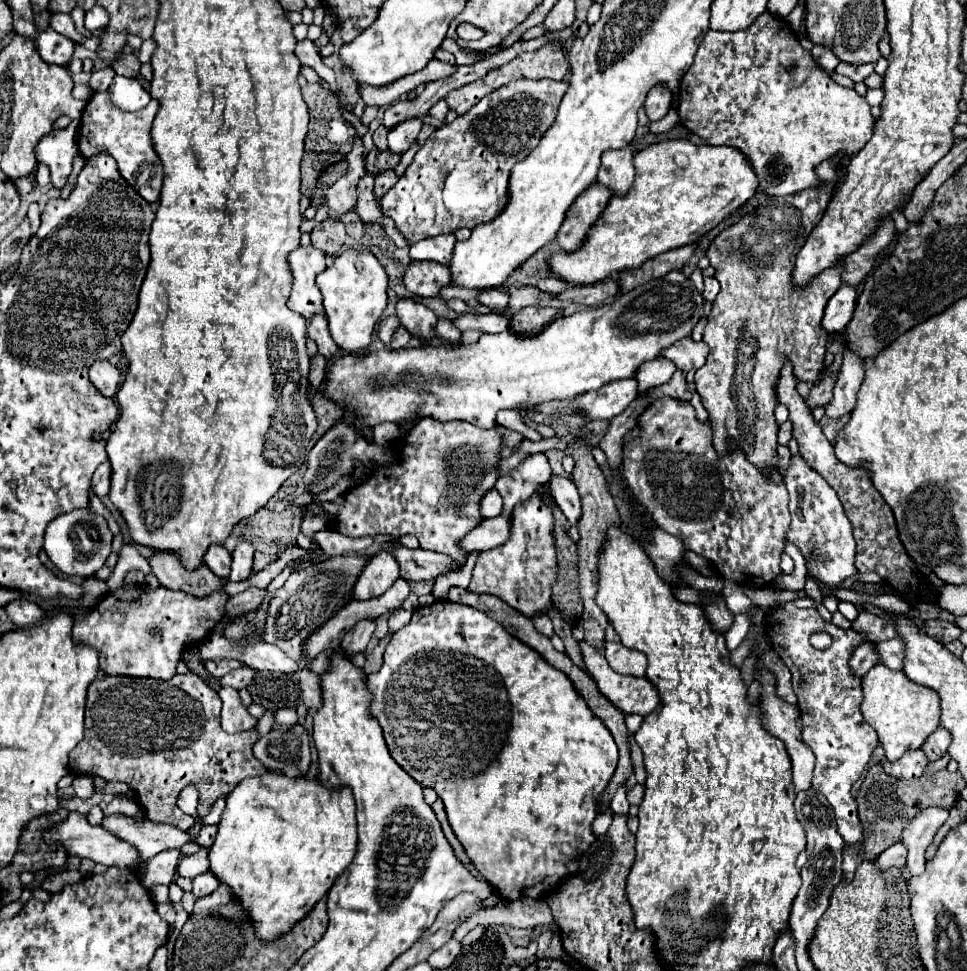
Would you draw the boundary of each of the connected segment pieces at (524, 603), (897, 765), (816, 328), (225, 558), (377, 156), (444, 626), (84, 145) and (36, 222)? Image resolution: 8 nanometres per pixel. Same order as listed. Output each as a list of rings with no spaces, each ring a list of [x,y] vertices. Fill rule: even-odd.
[[[549,482],[543,484],[525,502],[519,502],[511,514],[509,540],[497,548],[479,554],[473,568],[469,592],[491,594],[515,608],[527,618],[547,614],[551,608],[551,586],[557,582],[557,552],[553,538],[553,510],[545,502],[549,496]]]
[[[911,750],[907,754],[903,754],[899,760],[889,762],[883,760],[881,768],[887,776],[891,776],[893,780],[911,780],[911,778],[919,778],[927,766],[927,758],[923,756],[921,750]]]
[[[837,158],[823,162],[817,168],[817,174],[823,180],[821,188],[803,190],[785,196],[783,200],[773,198],[769,206],[763,204],[755,208],[753,214],[745,214],[739,222],[725,228],[707,250],[721,292],[713,302],[703,330],[703,342],[709,346],[709,356],[705,366],[695,372],[695,384],[701,402],[709,412],[715,452],[719,456],[731,452],[731,440],[737,440],[737,446],[747,454],[747,460],[761,472],[779,470],[779,424],[773,414],[777,406],[775,388],[779,372],[785,360],[789,360],[793,364],[793,376],[799,382],[817,384],[821,380],[827,344],[821,318],[827,300],[841,286],[843,262],[819,274],[811,280],[811,286],[803,290],[791,286],[795,254],[821,220],[833,194],[833,182],[839,176]]]
[[[215,546],[207,550],[205,556],[205,564],[209,566],[209,570],[219,576],[219,578],[227,578],[231,572],[231,554],[223,548],[223,546]]]
[[[373,148],[373,150],[367,154],[365,170],[367,170],[369,174],[377,176],[377,174],[381,174],[381,172],[389,170],[389,168],[395,168],[395,166],[399,164],[399,160],[401,160],[401,156],[395,156],[395,154],[391,154],[389,150],[379,152],[377,148]]]
[[[437,600],[429,606],[419,606],[413,612],[413,618],[407,626],[403,626],[399,632],[393,634],[385,656],[383,656],[383,666],[379,672],[367,676],[367,690],[373,694],[371,702],[371,716],[379,722],[383,728],[385,744],[391,754],[391,758],[409,774],[413,776],[423,788],[433,788],[437,796],[443,800],[447,820],[465,848],[465,854],[477,868],[477,872],[499,892],[503,900],[515,900],[515,888],[517,890],[529,890],[535,888],[537,884],[543,886],[545,894],[551,894],[563,880],[569,876],[581,876],[585,880],[593,878],[599,874],[599,870],[605,870],[605,862],[597,868],[595,874],[591,872],[591,860],[597,856],[597,852],[611,852],[611,840],[609,834],[605,836],[595,836],[591,832],[591,824],[599,814],[601,808],[601,796],[611,782],[615,768],[617,768],[617,746],[603,726],[603,722],[597,716],[591,716],[587,712],[587,704],[575,696],[575,688],[571,688],[571,680],[563,676],[557,668],[551,668],[535,650],[527,648],[523,642],[515,640],[505,628],[499,628],[495,620],[489,616],[483,616],[483,612],[475,608],[467,608],[461,604],[451,604],[449,600]]]
[[[95,92],[91,96],[91,100],[85,104],[83,110],[83,118],[79,124],[79,132],[77,132],[77,144],[79,144],[79,154],[89,160],[99,152],[107,152],[115,158],[117,162],[117,170],[119,174],[135,188],[135,192],[151,202],[159,200],[161,194],[161,184],[163,184],[163,166],[159,164],[159,158],[153,150],[153,142],[151,142],[151,122],[157,114],[159,106],[155,100],[149,102],[149,106],[145,106],[143,110],[137,112],[125,112],[119,110],[115,104],[111,104],[109,92]]]
[[[32,203],[29,206],[27,217],[30,220],[31,223],[31,229],[32,229],[32,236],[35,235],[37,232],[39,226],[40,226],[40,218],[41,218],[41,211],[37,203]]]

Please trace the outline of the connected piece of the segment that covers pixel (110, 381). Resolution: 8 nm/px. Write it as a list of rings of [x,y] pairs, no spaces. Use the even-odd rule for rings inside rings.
[[[99,360],[91,366],[89,378],[91,378],[91,382],[93,382],[93,386],[97,388],[99,394],[113,398],[117,394],[119,382],[121,382],[121,372],[115,366],[111,366],[107,360],[105,362]]]

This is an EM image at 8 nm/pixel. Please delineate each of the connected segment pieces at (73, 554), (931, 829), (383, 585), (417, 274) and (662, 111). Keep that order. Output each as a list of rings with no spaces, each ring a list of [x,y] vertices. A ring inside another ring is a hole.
[[[89,508],[87,510],[71,510],[71,512],[65,512],[61,516],[57,516],[49,526],[47,526],[47,532],[45,532],[45,552],[49,556],[49,560],[67,576],[81,576],[81,578],[91,578],[107,560],[107,556],[111,554],[111,532],[107,528],[107,520],[95,512],[91,512]],[[75,524],[89,524],[93,528],[97,528],[99,532],[99,542],[93,544],[93,552],[83,552],[79,550],[73,534],[71,534],[71,528],[75,528]]]
[[[931,806],[905,824],[901,840],[907,848],[907,866],[911,876],[925,872],[925,850],[933,842],[935,832],[945,824],[947,816],[949,812],[945,808]]]
[[[379,552],[367,568],[363,568],[363,576],[359,576],[355,588],[353,588],[353,598],[355,600],[371,600],[387,592],[393,582],[399,578],[399,564],[387,556],[387,552]]]
[[[411,262],[405,272],[405,288],[417,296],[439,296],[441,288],[451,284],[451,270],[443,264]]]
[[[663,86],[651,88],[651,92],[645,100],[645,112],[647,112],[649,122],[661,120],[669,112],[669,106],[671,106],[671,92]]]

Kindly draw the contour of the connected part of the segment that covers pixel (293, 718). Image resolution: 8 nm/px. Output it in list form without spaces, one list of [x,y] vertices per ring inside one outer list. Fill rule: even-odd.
[[[283,708],[283,710],[279,710],[279,712],[277,712],[275,720],[277,720],[277,724],[291,726],[291,724],[295,724],[295,722],[297,722],[297,712],[295,712],[293,708]]]

